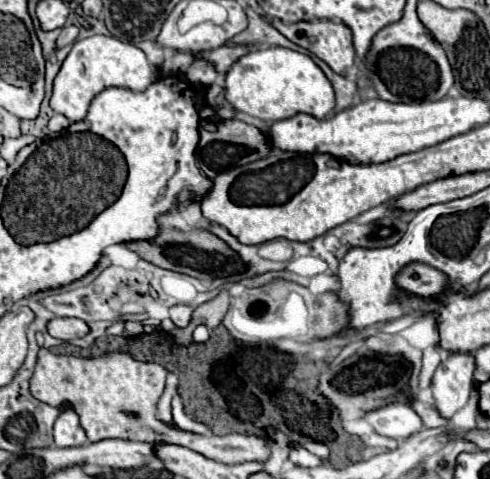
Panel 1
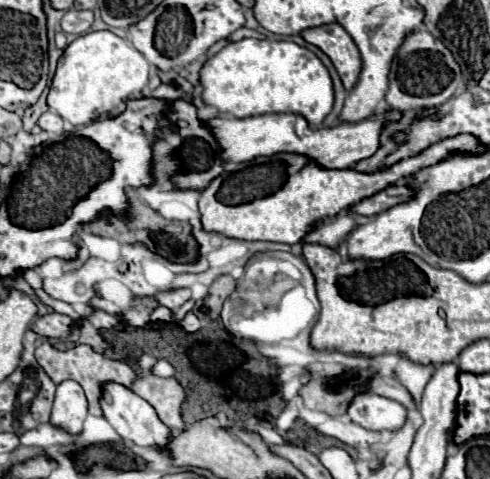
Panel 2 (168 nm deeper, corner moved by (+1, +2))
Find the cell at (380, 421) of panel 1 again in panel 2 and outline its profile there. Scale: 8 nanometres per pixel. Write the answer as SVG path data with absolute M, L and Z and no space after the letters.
M360 393L348 405L348 417L362 425L364 429L372 431L396 431L406 421L406 407L398 401L380 397L376 393Z

